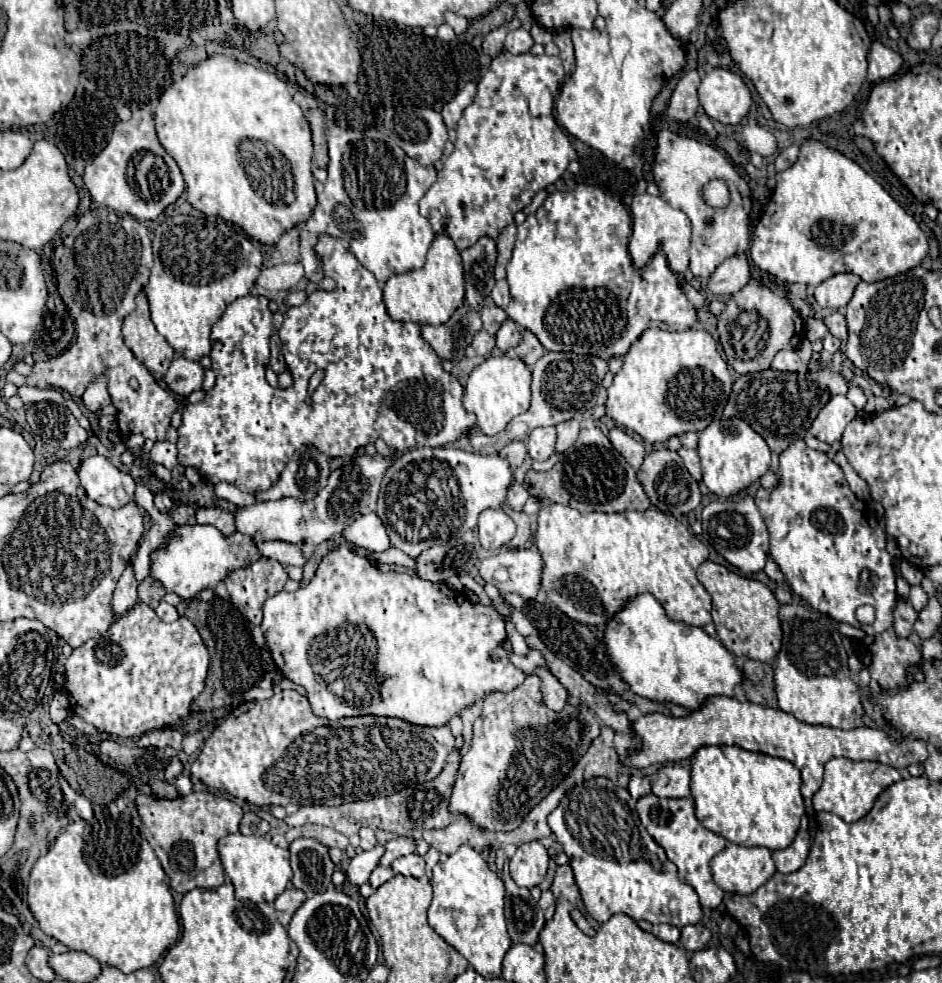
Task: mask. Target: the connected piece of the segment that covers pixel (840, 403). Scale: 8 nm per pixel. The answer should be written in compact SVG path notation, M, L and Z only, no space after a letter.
M834 395L830 401L820 409L818 417L812 421L812 427L808 429L810 435L814 435L820 441L834 443L842 437L846 425L858 415L858 409L844 397Z

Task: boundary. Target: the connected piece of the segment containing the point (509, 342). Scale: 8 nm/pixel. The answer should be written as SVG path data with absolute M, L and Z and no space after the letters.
M506 319L504 325L500 327L500 331L496 333L496 347L502 353L508 353L510 349L514 349L518 343L522 341L522 331L516 327L516 323L512 319Z

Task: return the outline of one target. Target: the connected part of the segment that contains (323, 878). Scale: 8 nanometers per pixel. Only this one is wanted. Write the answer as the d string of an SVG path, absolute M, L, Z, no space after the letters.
M316 839L292 841L290 863L294 869L292 885L304 891L308 897L312 893L324 893L332 881L334 863L328 855L328 847Z

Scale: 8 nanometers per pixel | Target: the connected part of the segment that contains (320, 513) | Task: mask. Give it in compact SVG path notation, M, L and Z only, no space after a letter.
M358 455L352 463L332 471L328 485L318 491L316 499L308 503L300 503L298 499L280 499L266 503L252 503L246 507L238 507L234 511L236 531L254 539L254 543L262 541L286 541L286 543L310 543L320 545L336 535L340 535L348 525L352 525L358 517L376 511L378 489L384 471L390 461L382 459L382 455Z

